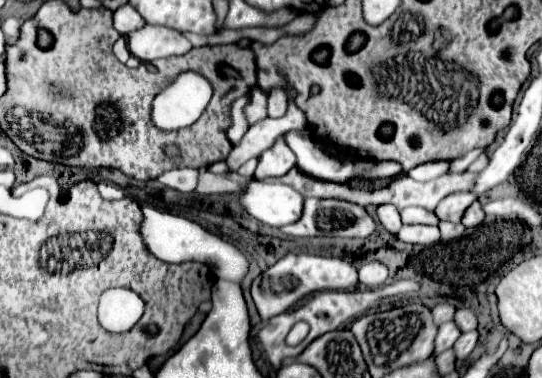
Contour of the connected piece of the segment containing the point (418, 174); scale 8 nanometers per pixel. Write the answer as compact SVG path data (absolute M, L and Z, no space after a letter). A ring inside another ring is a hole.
M433 161L433 163L425 163L425 165L419 165L419 167L411 169L407 175L411 175L417 181L429 181L429 179L435 179L435 177L443 175L447 171L447 167L449 167L447 161Z

